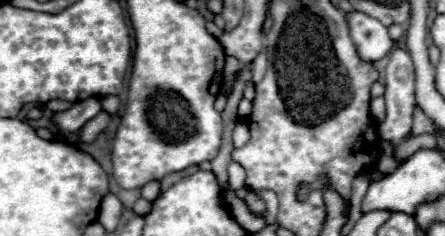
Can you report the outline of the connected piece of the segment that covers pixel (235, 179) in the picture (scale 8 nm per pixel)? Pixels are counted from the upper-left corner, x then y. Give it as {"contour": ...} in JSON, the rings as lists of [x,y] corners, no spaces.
{"contour":[[[232,162],[228,166],[228,174],[230,174],[230,188],[232,190],[238,190],[244,186],[244,178],[246,178],[246,172],[244,168],[238,164],[238,162]]]}

